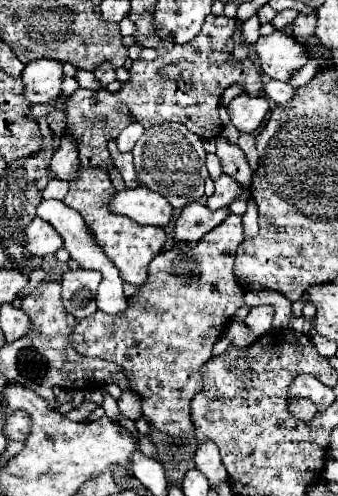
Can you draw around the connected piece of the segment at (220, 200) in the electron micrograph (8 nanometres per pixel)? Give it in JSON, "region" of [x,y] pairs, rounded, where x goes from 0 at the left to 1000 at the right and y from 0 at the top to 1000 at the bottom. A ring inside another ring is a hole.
{"region":[[[654,353],[636,365],[636,389],[612,401],[612,417],[630,421],[630,425],[672,421],[689,409],[689,401],[713,397],[713,389],[725,389],[725,381],[701,365],[689,365],[672,353]]]}

